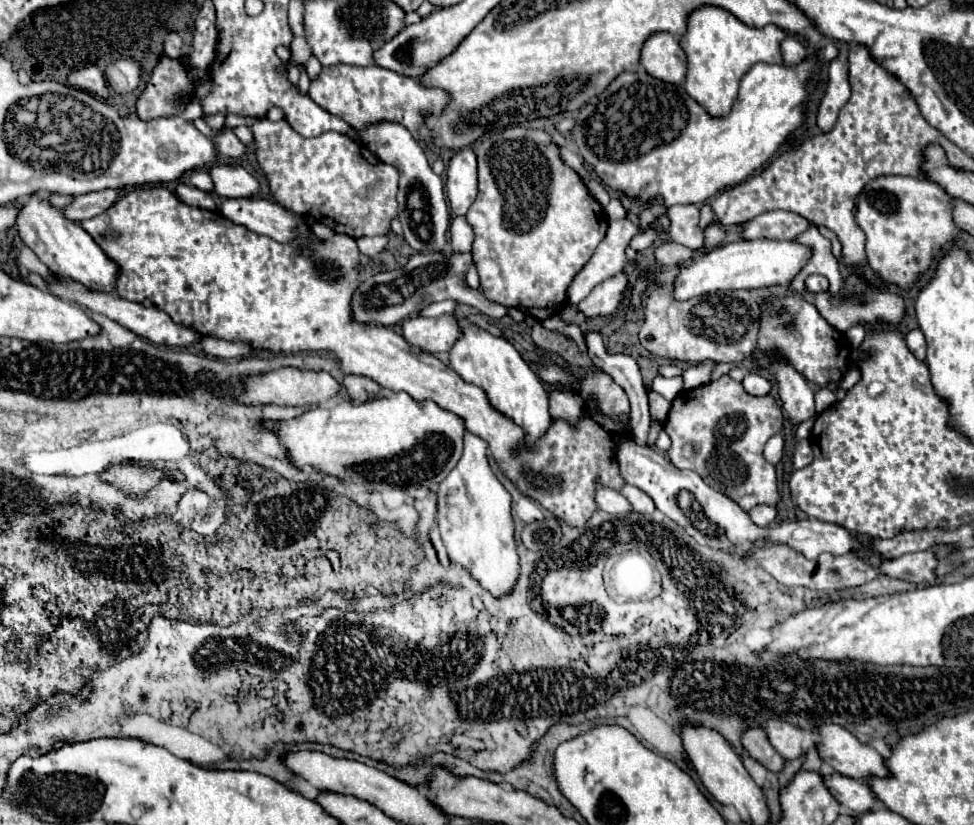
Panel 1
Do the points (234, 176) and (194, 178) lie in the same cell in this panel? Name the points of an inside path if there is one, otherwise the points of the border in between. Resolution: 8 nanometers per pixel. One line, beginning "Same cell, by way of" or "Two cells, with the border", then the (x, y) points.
Two cells, with the border (207, 169), (208, 174), (211, 176), (213, 182), (212, 192)

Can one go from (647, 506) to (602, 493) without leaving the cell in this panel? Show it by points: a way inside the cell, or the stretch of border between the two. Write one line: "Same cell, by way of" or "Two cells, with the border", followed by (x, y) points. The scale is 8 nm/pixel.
Two cells, with the border (621, 492), (629, 500), (629, 503), (633, 506), (633, 509), (636, 511), (636, 514)

